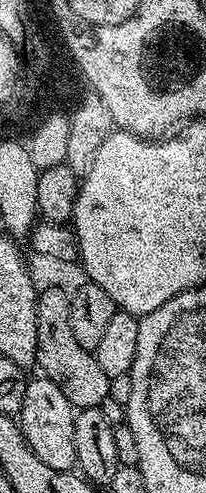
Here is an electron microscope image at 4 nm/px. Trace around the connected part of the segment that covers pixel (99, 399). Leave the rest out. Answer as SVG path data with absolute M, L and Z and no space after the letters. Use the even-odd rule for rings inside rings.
M42 288L36 306L36 346L38 347L37 367L42 367L41 375L56 382L64 390L64 398L75 409L97 408L110 395L111 380L100 370L100 362L92 352L84 350L72 334L72 314L67 289Z

